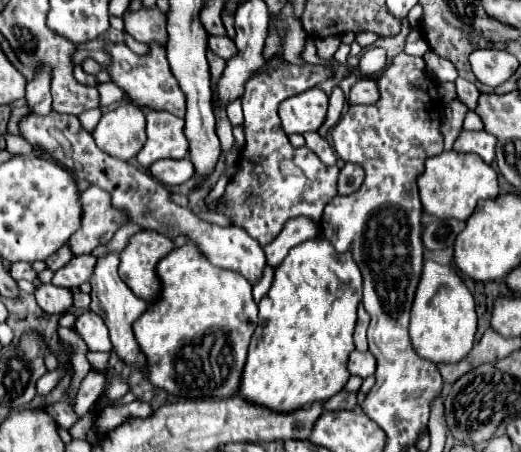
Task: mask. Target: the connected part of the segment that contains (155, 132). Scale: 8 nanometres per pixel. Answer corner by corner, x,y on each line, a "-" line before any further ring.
163,110
147,112
147,142
137,154
139,166
149,168
157,160
184,158
189,150
184,124
184,118

